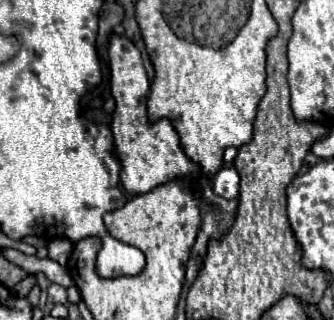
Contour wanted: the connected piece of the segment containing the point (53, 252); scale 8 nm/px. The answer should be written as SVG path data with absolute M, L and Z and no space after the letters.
M54 239L48 243L48 257L58 261L62 267L66 265L66 257L72 251L72 243L68 239Z

